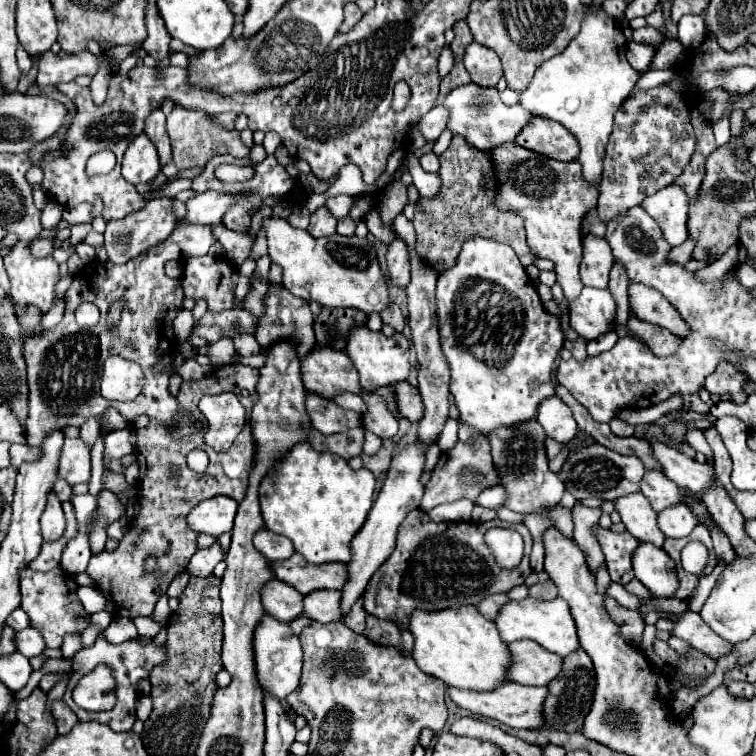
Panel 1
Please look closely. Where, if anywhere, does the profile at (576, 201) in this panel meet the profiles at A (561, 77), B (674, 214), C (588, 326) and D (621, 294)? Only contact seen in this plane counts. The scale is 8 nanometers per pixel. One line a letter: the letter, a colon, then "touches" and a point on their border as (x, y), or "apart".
A: touches (583, 175)
B: apart
C: touches (578, 296)
D: apart

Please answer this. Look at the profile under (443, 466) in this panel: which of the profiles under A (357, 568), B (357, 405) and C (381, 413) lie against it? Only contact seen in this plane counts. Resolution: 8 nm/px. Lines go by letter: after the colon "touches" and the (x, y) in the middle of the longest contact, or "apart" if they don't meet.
A: touches (422, 496)
B: apart
C: apart

